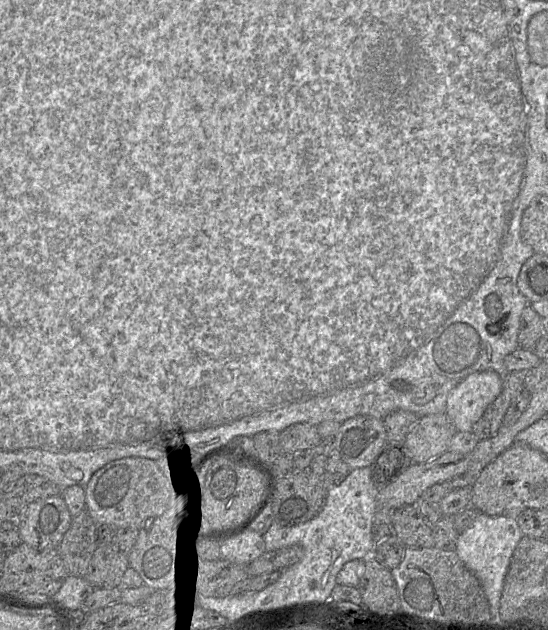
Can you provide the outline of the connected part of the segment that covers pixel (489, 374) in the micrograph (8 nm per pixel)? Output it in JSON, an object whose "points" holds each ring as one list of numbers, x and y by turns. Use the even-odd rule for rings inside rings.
{"points":[[495,371,476,372,449,392,445,413,458,432,472,432,473,425,501,393,503,376]]}

